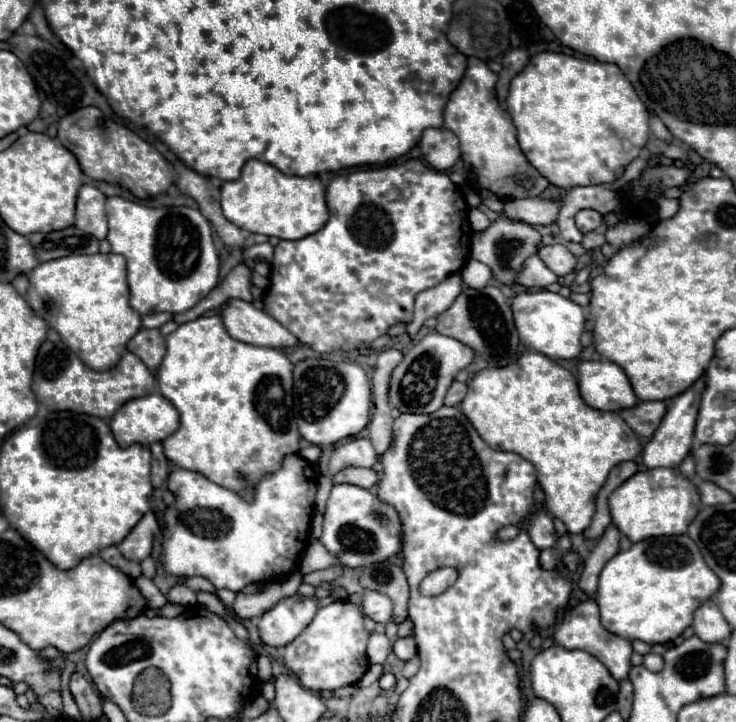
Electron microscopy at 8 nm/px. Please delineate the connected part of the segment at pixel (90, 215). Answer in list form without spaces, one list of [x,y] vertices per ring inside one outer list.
[[[84,184],[78,190],[78,200],[76,200],[78,228],[98,240],[104,240],[108,234],[104,204],[106,204],[106,196],[96,186]]]

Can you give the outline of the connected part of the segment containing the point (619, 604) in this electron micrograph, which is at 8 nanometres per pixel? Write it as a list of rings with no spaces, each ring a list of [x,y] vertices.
[[[688,534],[658,536],[620,550],[604,570],[596,590],[602,626],[624,640],[642,640],[646,644],[668,644],[692,624],[692,614],[702,600],[708,600],[720,588],[718,576],[706,566],[702,554]]]

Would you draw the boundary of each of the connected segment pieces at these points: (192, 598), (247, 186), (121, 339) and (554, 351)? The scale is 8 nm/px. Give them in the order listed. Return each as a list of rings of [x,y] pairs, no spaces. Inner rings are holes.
[[[176,584],[168,590],[166,594],[168,602],[174,602],[174,604],[180,604],[180,606],[196,606],[196,594],[184,586],[184,584]]]
[[[248,160],[242,168],[242,176],[234,182],[222,184],[222,212],[224,216],[248,232],[276,236],[282,240],[300,240],[318,232],[328,220],[326,186],[318,176],[286,176],[272,164],[262,160]]]
[[[70,254],[62,260],[48,260],[36,266],[30,274],[28,304],[54,328],[62,342],[80,356],[80,360],[106,372],[126,354],[128,340],[140,330],[140,314],[130,308],[126,282],[126,258],[120,254]]]
[[[538,290],[538,292],[522,292],[510,300],[510,308],[514,314],[514,324],[520,336],[520,342],[536,352],[546,354],[548,358],[576,358],[582,352],[580,334],[584,330],[586,318],[584,310],[574,304],[570,298],[564,298],[556,292]]]

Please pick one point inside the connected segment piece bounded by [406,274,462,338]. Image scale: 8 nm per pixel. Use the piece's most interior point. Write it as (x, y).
(431, 302)

